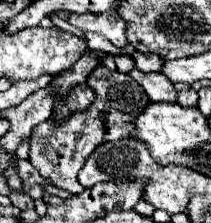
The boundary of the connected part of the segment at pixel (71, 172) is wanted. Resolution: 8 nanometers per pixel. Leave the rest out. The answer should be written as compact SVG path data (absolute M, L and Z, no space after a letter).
M98 65L86 85L90 85L96 93L96 101L88 107L84 113L74 113L66 123L56 125L54 121L44 121L34 127L32 139L30 139L30 161L40 169L40 175L46 177L46 181L58 189L64 189L68 193L82 193L84 187L78 181L78 171L82 169L86 157L102 143L108 141L120 141L124 137L132 137L132 117L136 113L144 111L144 105L148 105L148 95L130 75L116 73L106 69L104 65Z

